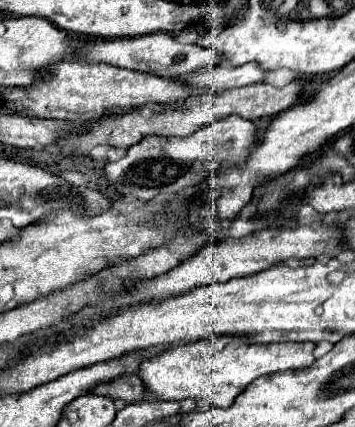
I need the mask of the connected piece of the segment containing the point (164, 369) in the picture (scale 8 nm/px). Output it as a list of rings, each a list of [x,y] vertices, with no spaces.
[[[220,336],[190,344],[170,346],[156,356],[142,360],[140,380],[146,392],[156,400],[208,400],[212,406],[228,408],[246,386],[264,374],[274,374],[290,368],[306,368],[314,364],[314,342],[270,342],[248,344],[240,336]]]

